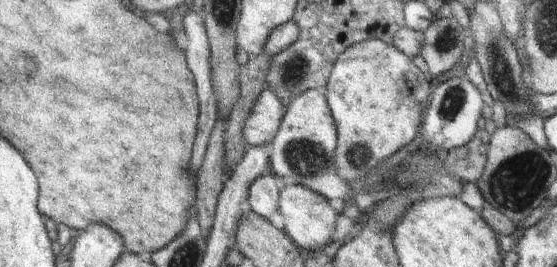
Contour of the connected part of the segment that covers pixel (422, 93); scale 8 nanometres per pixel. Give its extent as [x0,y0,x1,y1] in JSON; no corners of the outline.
[324,38,435,184]

